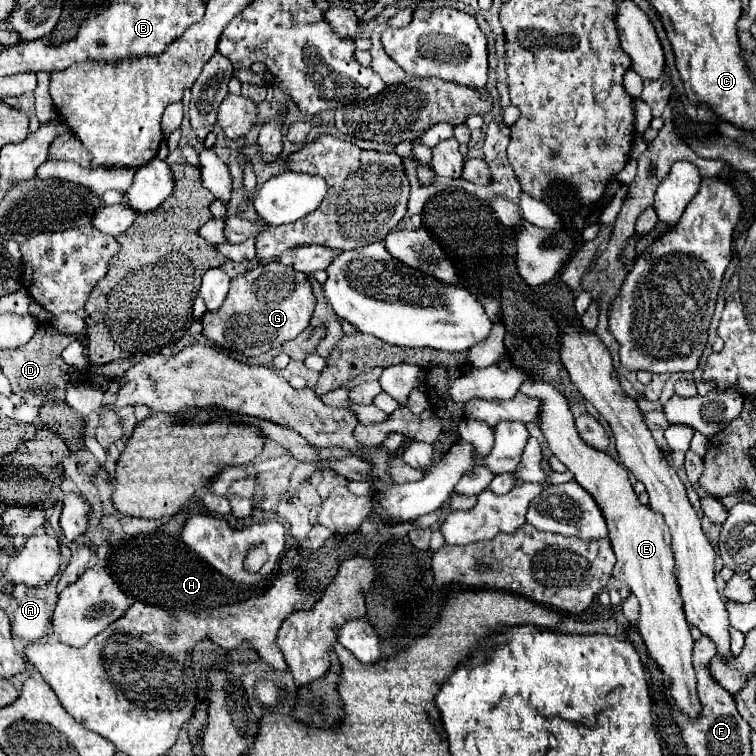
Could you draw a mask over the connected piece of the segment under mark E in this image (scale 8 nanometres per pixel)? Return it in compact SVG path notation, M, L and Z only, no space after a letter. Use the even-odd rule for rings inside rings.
M530 379L522 384L520 392L530 398L542 400L542 420L538 422L538 426L548 440L548 448L570 472L574 472L576 482L586 492L590 492L590 496L600 506L602 516L606 518L608 538L616 554L612 576L624 582L640 602L638 632L648 648L650 658L664 672L664 688L670 706L678 708L688 718L698 718L702 704L698 700L696 674L692 666L694 640L690 636L690 626L684 616L684 602L680 596L678 580L674 576L676 564L670 548L670 530L662 520L662 514L640 504L622 464L618 464L606 452L598 452L596 448L582 444L574 428L574 418L566 404L566 398L554 386L538 379Z

